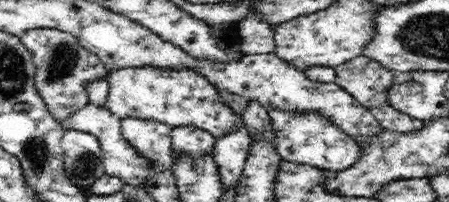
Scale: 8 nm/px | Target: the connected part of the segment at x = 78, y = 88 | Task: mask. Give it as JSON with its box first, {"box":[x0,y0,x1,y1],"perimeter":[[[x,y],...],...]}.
{"box":[21,28,105,118],"perimeter":[[[34,28],[21,35],[36,64],[36,87],[53,116],[66,118],[72,110],[82,109],[89,102],[87,83],[105,72],[100,56],[86,48],[76,35],[58,28]]]}

